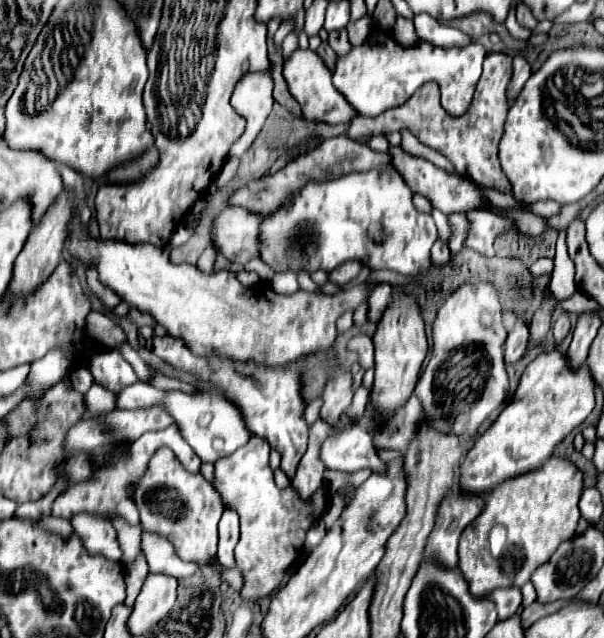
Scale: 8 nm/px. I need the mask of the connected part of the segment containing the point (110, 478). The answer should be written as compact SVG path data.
M172 424L172 426L164 428L164 430L146 432L144 436L140 436L140 438L134 442L134 446L132 446L126 464L118 464L116 468L108 468L106 472L100 470L100 472L94 476L94 480L76 484L76 486L72 486L68 492L60 494L60 496L52 502L52 516L72 520L72 516L76 516L76 514L80 514L80 512L88 512L88 514L94 514L94 516L104 518L104 520L112 520L112 516L120 516L120 518L124 518L130 526L138 526L138 524L140 524L140 522L138 522L138 510L136 510L136 506L134 506L132 492L134 492L134 488L136 488L138 478L144 474L150 456L152 456L154 450L160 448L160 446L168 446L168 448L172 448L178 456L182 456L182 464L184 464L184 468L188 468L190 472L200 472L202 460L200 460L200 458L196 456L196 452L192 452L192 448L184 442L184 438L180 436L178 426Z

